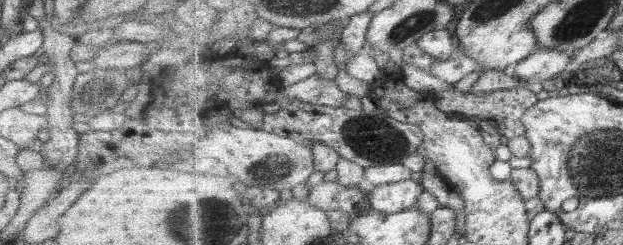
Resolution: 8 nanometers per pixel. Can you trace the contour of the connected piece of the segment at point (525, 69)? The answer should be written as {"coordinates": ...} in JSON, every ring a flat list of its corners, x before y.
{"coordinates":[[537,48,528,58,519,62,511,70,513,76,523,80,522,84,526,85,533,81,546,79,550,80,570,68,572,56,568,56,563,50,554,48]]}

